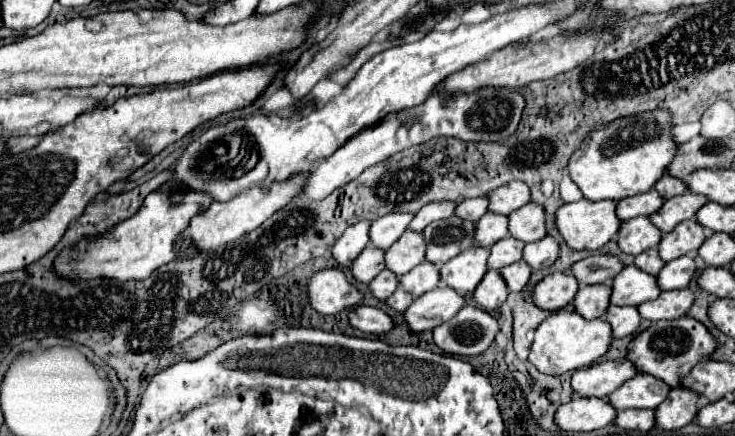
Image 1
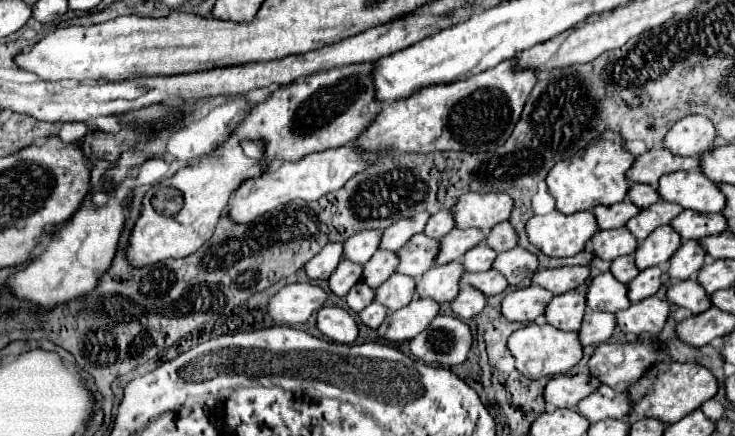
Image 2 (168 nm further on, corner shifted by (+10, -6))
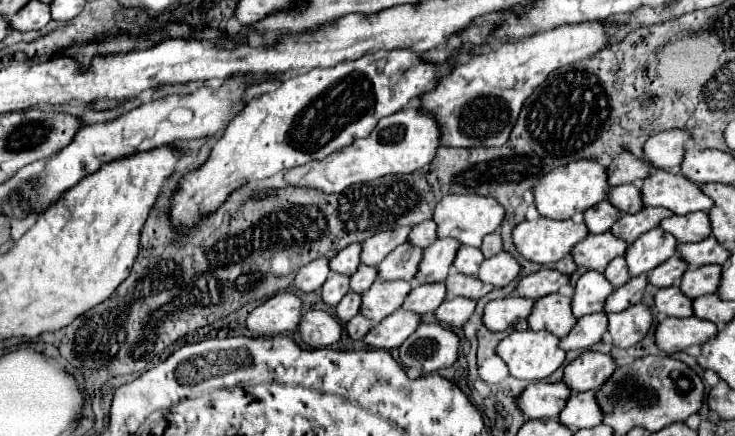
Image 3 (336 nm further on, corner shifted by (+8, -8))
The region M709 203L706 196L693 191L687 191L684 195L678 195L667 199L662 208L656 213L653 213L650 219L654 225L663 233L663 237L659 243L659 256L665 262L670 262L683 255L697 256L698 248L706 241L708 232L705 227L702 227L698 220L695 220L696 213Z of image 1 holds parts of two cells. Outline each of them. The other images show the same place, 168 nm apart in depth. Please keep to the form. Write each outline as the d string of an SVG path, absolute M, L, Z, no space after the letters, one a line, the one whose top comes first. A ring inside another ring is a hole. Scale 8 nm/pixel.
M687 191L684 195L667 199L650 219L663 234L670 233L682 221L695 218L696 213L707 203L709 200L706 196Z
M698 220L682 221L670 233L663 234L659 243L659 256L665 262L670 262L683 255L697 256L698 248L706 241L708 232Z

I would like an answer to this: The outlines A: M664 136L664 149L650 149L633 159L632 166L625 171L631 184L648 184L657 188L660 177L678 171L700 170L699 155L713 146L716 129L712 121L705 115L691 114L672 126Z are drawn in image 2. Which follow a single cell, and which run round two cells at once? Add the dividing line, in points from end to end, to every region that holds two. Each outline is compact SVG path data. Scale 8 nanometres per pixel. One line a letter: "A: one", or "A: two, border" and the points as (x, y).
A: two, border (664, 149), (672, 155), (698, 156)

